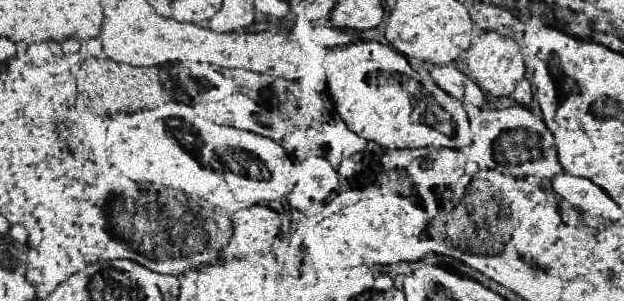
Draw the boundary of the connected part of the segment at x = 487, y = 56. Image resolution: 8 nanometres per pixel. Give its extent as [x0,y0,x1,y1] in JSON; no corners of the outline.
[466,33,526,97]

